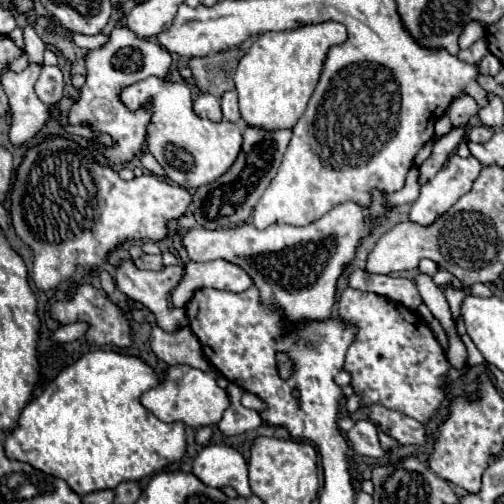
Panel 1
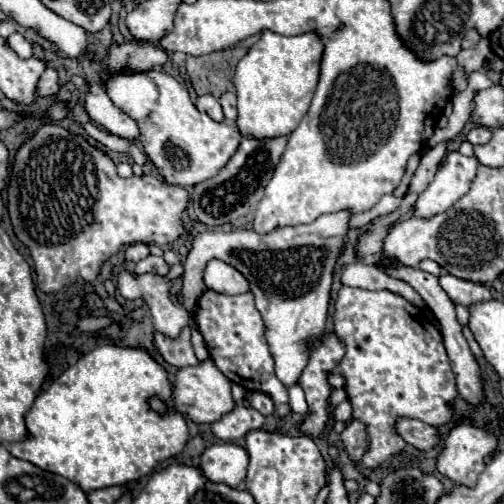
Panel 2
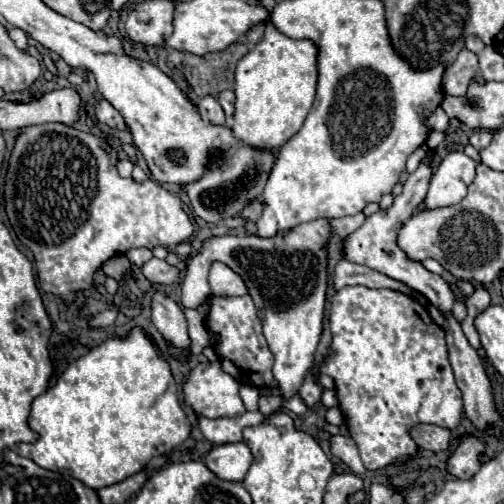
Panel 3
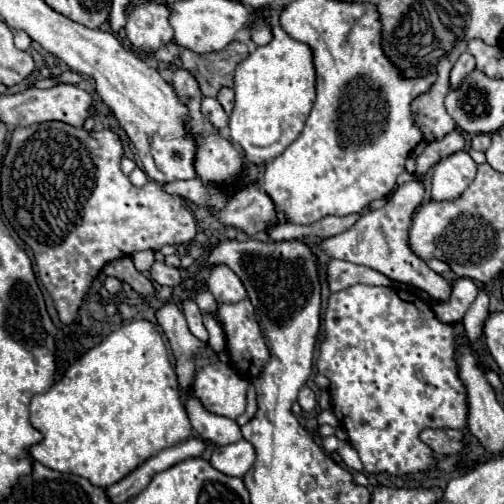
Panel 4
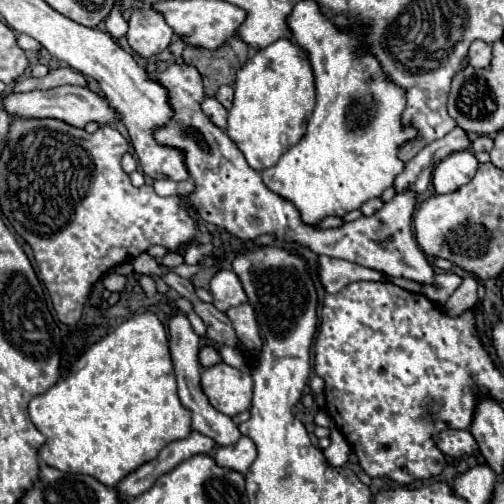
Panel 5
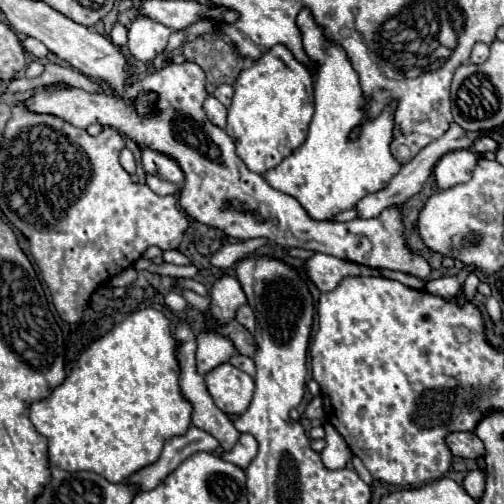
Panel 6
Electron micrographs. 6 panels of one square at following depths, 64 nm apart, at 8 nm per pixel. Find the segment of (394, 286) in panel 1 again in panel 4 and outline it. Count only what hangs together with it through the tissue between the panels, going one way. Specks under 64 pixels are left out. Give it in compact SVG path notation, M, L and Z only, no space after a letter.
M332 260L328 264L328 282L332 292L340 292L348 286L354 284L368 284L368 286L394 286L390 278L384 274L368 268L368 266L358 266L346 260Z

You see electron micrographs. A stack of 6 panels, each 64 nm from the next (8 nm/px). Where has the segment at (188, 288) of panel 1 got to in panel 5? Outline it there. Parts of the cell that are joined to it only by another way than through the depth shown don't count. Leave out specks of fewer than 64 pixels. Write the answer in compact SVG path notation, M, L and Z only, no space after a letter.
M218 270L210 280L210 292L214 296L214 306L220 312L226 312L230 306L246 302L244 288L232 270Z

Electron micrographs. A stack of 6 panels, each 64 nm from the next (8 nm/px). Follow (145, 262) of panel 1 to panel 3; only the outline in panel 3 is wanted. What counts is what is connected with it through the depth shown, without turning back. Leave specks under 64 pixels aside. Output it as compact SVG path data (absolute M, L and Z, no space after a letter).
M152 258L140 270L142 270L142 274L150 282L156 282L156 284L170 284L170 282L178 282L180 280L178 268L176 266L170 266L166 260Z

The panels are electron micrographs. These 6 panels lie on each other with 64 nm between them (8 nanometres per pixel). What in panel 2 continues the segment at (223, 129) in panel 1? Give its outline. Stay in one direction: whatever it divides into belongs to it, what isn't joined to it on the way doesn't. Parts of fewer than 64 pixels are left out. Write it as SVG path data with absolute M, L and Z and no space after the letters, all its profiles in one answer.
M160 70L104 76L104 86L112 102L128 116L138 120L140 144L168 184L192 188L204 180L210 180L216 176L216 172L220 172L220 168L224 168L224 164L240 146L242 134L236 124L214 122L198 112L186 86Z

